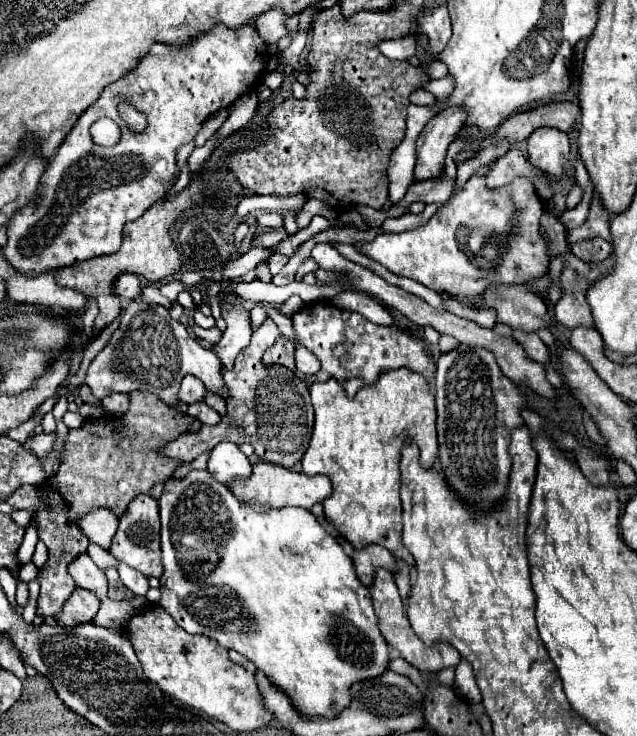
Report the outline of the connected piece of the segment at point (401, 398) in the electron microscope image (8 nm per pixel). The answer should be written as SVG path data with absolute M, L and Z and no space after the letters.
M408 368L390 370L380 374L378 382L362 388L356 398L346 398L342 384L336 380L316 382L310 386L312 406L316 412L316 424L310 438L310 446L302 456L302 472L308 476L324 474L332 482L332 494L324 500L324 516L336 528L336 532L354 548L368 544L380 544L388 548L396 558L414 564L412 554L402 544L402 506L400 506L400 456L404 444L414 442L420 448L420 464L430 470L438 458L436 442L436 402L428 382Z

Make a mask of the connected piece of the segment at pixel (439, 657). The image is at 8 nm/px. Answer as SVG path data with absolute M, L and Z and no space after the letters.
M378 570L376 572L376 580L374 580L374 586L372 586L372 602L374 602L374 610L376 610L380 630L382 630L384 638L386 638L386 642L390 646L394 646L402 654L402 658L406 662L410 662L412 666L416 666L420 672L440 672L442 668L454 668L462 660L458 650L454 650L450 644L438 642L436 646L426 646L414 634L414 630L412 630L412 626L410 626L410 622L406 618L406 612L404 612L400 594L398 594L396 582L394 582L394 578L392 578L392 574L388 570Z

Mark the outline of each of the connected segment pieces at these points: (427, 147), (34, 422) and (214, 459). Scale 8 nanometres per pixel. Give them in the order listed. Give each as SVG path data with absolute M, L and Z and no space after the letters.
M448 108L430 120L418 136L416 142L416 168L414 168L414 182L430 180L442 174L444 158L448 152L450 142L464 126L464 108Z
M30 418L30 420L26 421L25 423L21 424L15 429L9 430L7 436L16 440L20 443L24 443L31 433L33 433L36 426L41 423L40 418Z
M222 442L212 448L208 458L208 472L222 484L228 484L234 478L248 478L252 464L232 442Z

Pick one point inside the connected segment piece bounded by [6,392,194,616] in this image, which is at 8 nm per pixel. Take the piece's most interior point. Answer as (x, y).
(102, 467)

